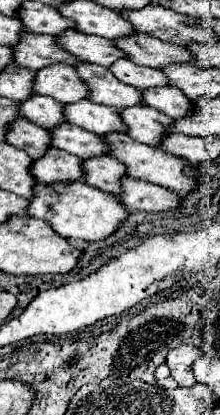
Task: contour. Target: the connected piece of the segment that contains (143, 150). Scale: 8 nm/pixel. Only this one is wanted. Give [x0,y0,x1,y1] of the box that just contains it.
[101,132,195,192]

